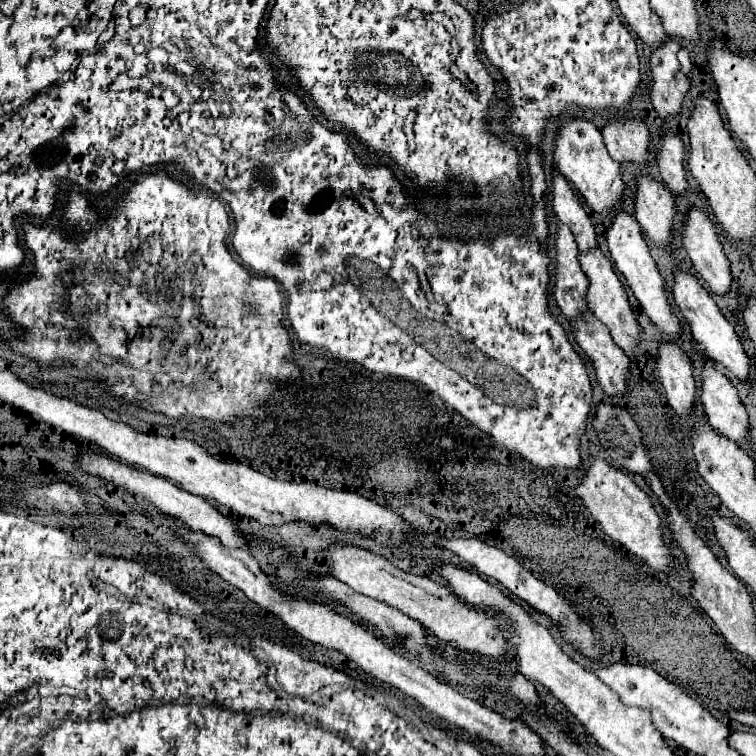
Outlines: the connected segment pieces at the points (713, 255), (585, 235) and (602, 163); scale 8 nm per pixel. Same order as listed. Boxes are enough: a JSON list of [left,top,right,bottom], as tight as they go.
[[681,208,733,296],[551,174,599,252],[555,120,625,216]]

